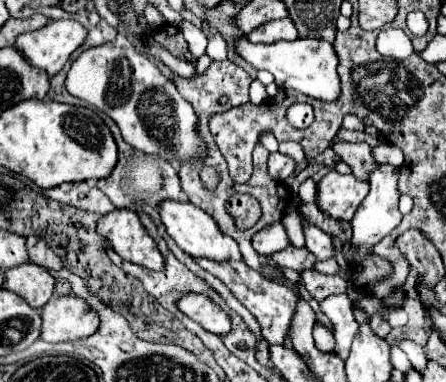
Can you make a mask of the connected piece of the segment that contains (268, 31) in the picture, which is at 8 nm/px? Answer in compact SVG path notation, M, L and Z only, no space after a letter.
M289 17L285 19L275 19L275 21L267 21L261 27L257 27L255 31L251 31L251 35L247 35L253 43L277 43L277 41L293 41L297 39L297 29L293 25L293 21Z

